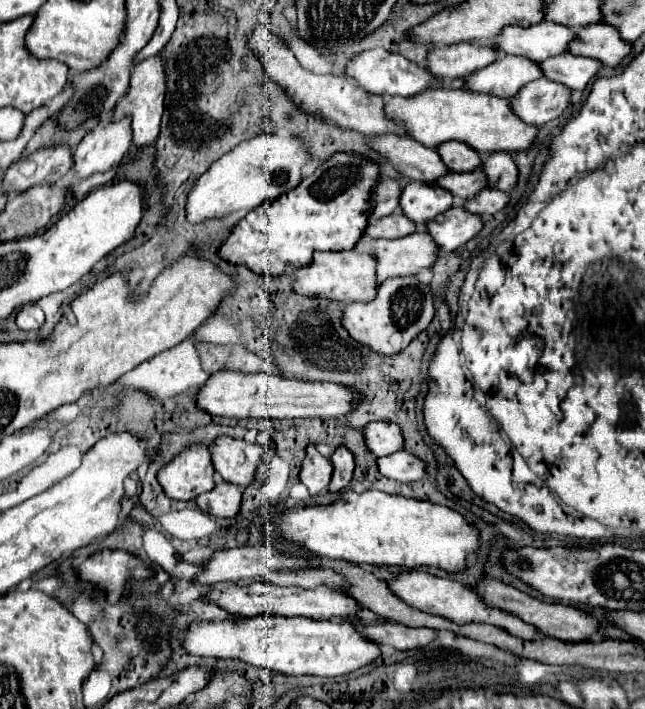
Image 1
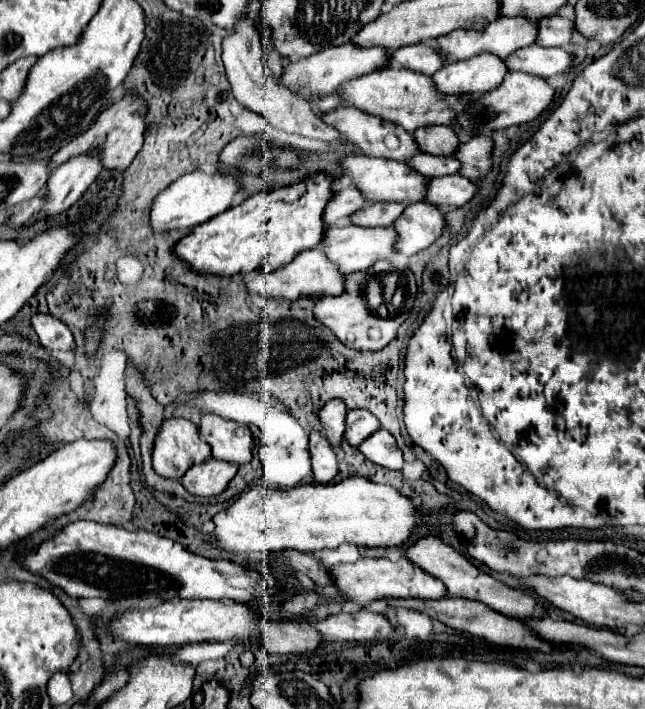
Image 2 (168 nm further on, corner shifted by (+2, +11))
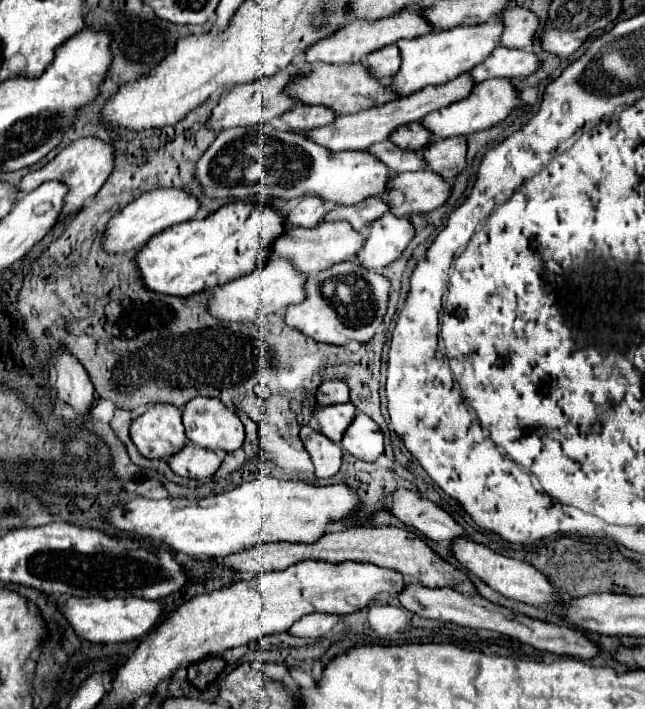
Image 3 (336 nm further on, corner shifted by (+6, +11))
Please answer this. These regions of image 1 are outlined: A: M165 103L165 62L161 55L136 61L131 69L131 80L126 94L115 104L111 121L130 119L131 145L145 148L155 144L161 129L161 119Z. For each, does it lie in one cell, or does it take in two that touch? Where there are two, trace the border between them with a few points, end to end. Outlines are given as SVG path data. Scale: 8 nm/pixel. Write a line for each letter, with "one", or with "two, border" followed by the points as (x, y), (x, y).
A: one

